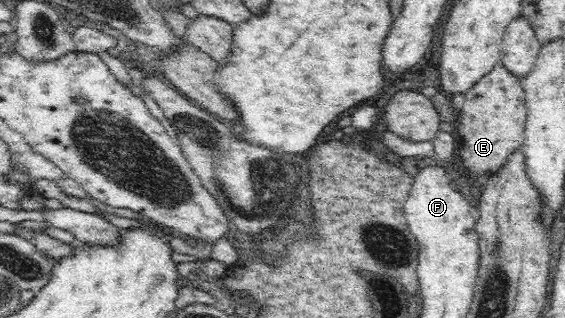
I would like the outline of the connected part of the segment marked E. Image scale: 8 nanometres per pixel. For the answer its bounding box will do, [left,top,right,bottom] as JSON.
[454,64,527,181]

